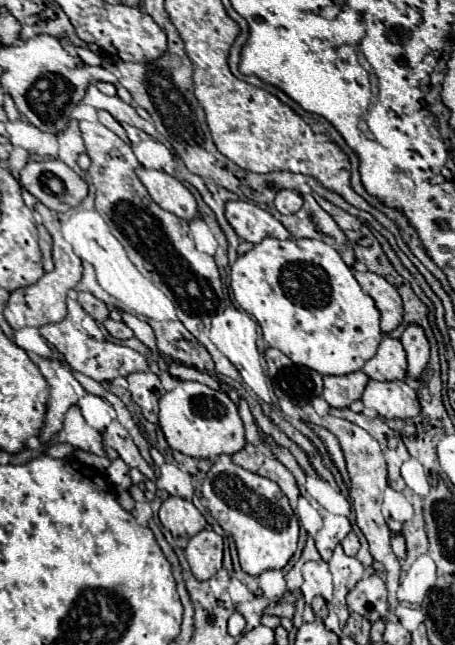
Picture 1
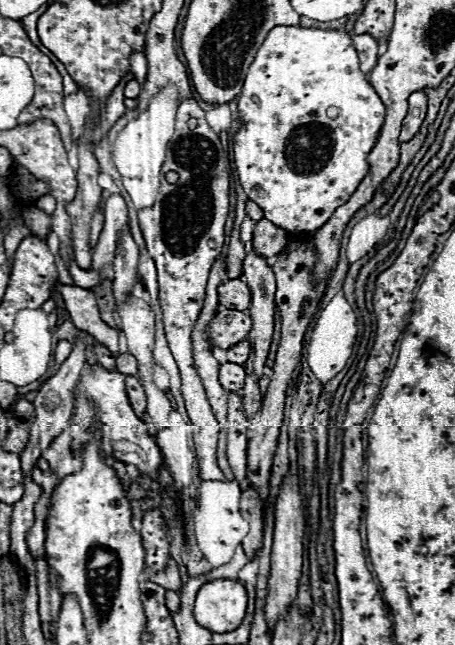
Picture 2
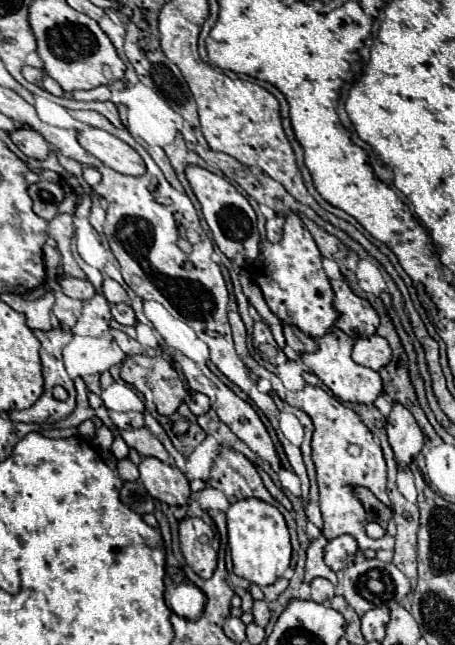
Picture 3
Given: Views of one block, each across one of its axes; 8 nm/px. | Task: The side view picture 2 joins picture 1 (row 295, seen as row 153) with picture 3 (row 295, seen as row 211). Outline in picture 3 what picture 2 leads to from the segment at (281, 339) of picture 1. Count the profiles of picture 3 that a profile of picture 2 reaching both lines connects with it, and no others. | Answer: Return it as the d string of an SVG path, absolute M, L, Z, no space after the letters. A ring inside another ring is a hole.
M290 212L286 216L282 240L266 244L254 266L256 284L260 286L268 308L274 316L280 318L280 322L300 326L300 332L312 338L320 338L320 334L328 334L328 330L336 330L336 310L332 310L332 284L322 270L322 254L298 214Z

